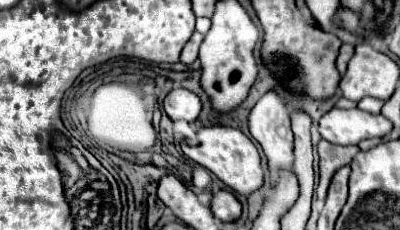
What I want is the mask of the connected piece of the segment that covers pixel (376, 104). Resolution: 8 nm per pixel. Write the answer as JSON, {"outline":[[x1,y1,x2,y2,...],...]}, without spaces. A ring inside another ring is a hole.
{"outline":[[365,97,357,104,357,106,361,110,368,111,372,114,379,114,382,110,384,103,384,101,376,98]]}

